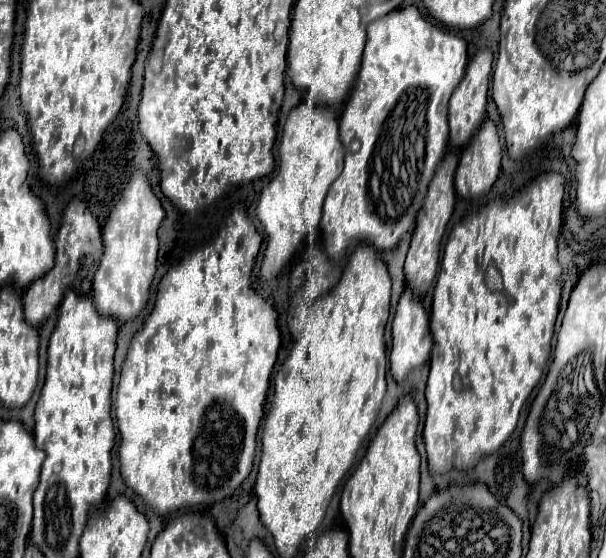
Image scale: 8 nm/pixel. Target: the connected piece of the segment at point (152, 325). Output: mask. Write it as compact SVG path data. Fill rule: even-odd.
M240 207L232 209L232 213L224 219L224 223L220 227L220 233L212 241L208 241L206 245L202 245L200 249L196 249L194 253L184 257L180 263L170 267L170 271L164 275L164 279L158 287L158 297L156 297L154 309L152 309L150 317L146 319L144 327L132 339L132 345L124 359L120 385L118 385L118 393L116 393L116 419L118 419L118 429L120 429L120 447L118 447L120 469L122 469L122 477L124 477L126 485L130 489L134 489L160 515L222 501L232 491L236 491L242 485L242 481L248 477L248 473L252 471L252 463L254 463L254 455L256 455L256 433L258 433L260 419L264 415L264 399L266 399L266 393L270 387L270 375L272 375L272 367L276 363L276 355L278 355L278 347L280 347L280 331L276 325L278 313L266 299L258 299L256 291L250 285L252 267L254 267L256 255L260 251L260 243L262 243L262 237L256 231L254 223L246 217L246 211ZM208 413L224 413L224 431L216 429L216 423L214 423L216 417L210 419Z

